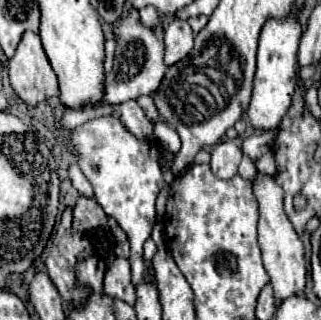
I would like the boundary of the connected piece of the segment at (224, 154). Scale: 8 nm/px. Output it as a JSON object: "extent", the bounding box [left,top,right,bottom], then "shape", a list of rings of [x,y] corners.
{"extent":[211,140,243,180],"shape":[[[223,140],[211,150],[211,170],[215,176],[227,180],[237,174],[237,166],[243,158],[243,152],[231,140]]]}

